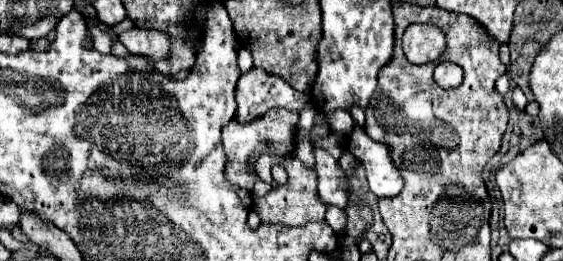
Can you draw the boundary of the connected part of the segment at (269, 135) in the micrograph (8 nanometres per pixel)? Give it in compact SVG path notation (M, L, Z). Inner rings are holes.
M273 108L271 112L267 112L265 116L259 116L253 122L239 122L237 118L233 118L225 128L223 128L223 148L227 154L227 166L225 166L225 176L229 178L229 182L245 188L245 190L253 190L255 178L249 172L249 164L251 164L251 156L253 162L255 158L259 158L261 148L265 148L265 154L275 156L275 158L287 158L293 154L295 150L295 132L299 126L299 114L291 112L287 108Z

